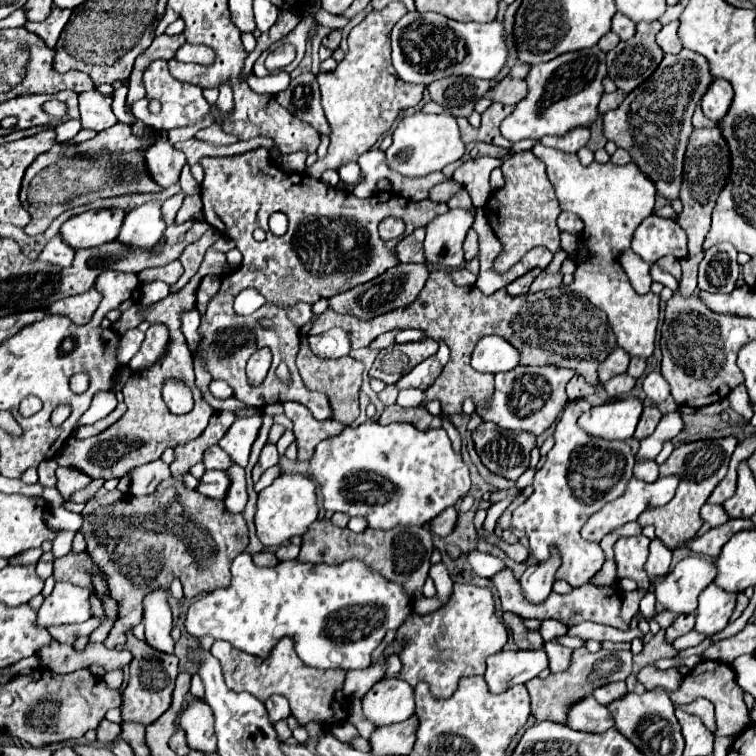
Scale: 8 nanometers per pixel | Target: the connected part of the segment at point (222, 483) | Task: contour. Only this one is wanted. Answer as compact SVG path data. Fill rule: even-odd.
M206 471L200 479L198 491L212 499L224 499L230 487L230 477L224 471Z

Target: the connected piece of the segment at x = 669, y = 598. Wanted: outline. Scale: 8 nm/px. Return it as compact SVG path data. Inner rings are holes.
M686 557L674 571L654 583L654 593L668 611L692 613L698 607L698 595L714 581L714 577L714 563L702 557Z

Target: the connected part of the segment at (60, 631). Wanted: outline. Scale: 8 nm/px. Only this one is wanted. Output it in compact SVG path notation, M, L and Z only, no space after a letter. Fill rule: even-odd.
M90 617L84 623L72 623L72 625L50 625L48 633L60 641L60 643L74 643L78 637L88 637L96 627L100 625L98 617Z

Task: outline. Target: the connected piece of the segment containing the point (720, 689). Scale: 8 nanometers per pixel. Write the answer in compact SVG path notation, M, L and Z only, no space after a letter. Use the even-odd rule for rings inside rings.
M702 661L698 663L680 683L680 687L672 693L668 693L670 699L677 704L688 704L698 699L698 697L704 697L708 701L714 703L716 707L716 731L714 731L714 737L722 737L722 735L736 735L738 731L742 731L746 727L746 705L744 705L744 691L740 689L740 685L736 683L736 675L734 671L724 665L724 663L718 663L718 661Z

